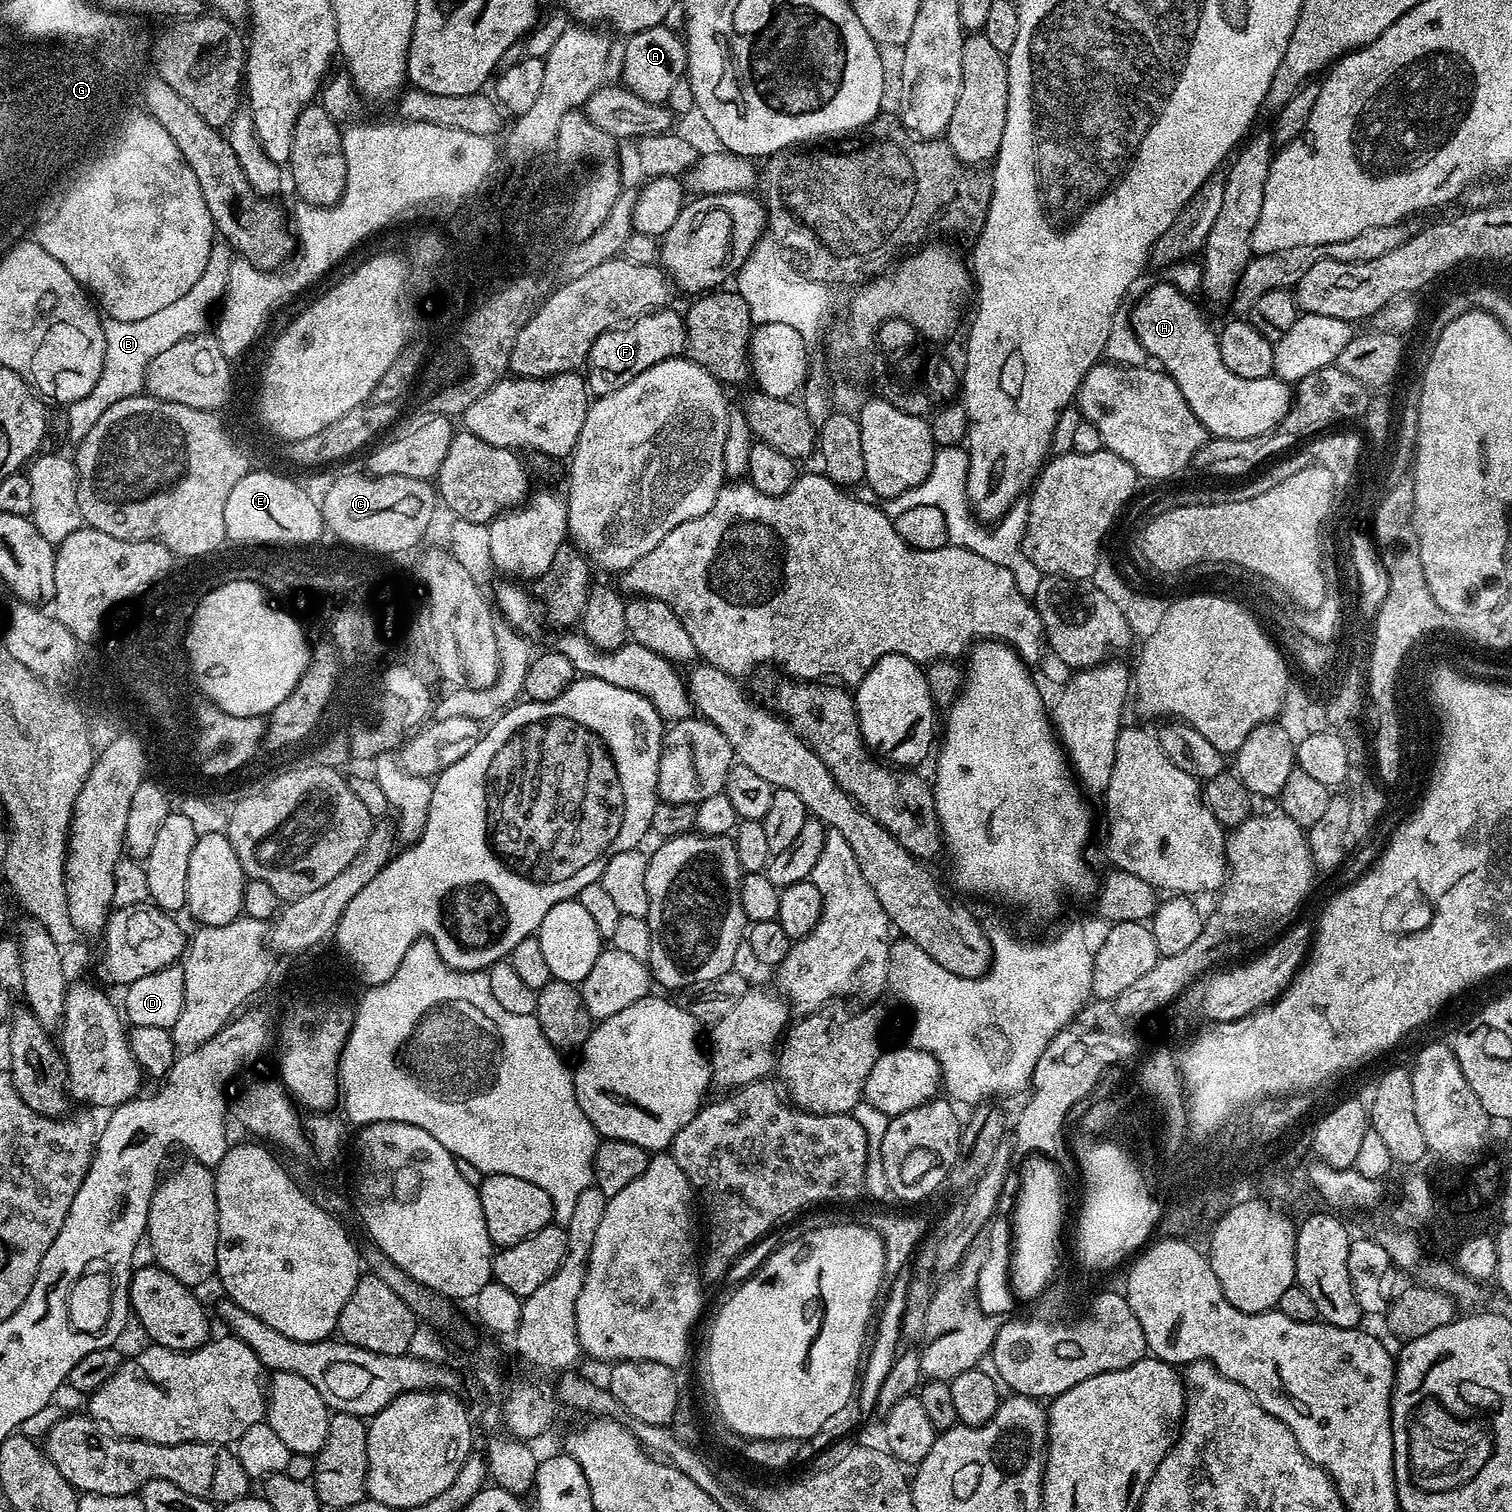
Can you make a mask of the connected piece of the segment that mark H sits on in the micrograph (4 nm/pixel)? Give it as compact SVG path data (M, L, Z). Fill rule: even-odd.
M1156 282L1142 299L1131 305L1132 329L1134 334L1138 334L1138 342L1142 342L1145 353L1151 359L1153 356L1157 360L1155 363L1176 383L1178 390L1182 390L1182 398L1186 398L1190 410L1194 410L1198 422L1202 422L1205 433L1222 440L1243 442L1260 440L1275 428L1277 431L1283 425L1284 415L1292 408L1294 392L1289 381L1280 380L1274 374L1247 380L1226 370L1226 362L1222 362L1220 357L1217 333L1208 329L1208 324L1194 301L1196 300L1191 295L1180 293L1174 285Z

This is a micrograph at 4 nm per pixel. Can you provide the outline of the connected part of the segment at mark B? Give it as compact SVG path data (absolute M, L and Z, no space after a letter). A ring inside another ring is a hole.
M213 243L210 258L206 262L206 270L202 274L202 278L198 278L198 282L194 282L194 286L190 286L190 290L186 290L186 294L182 294L182 298L178 298L178 302L170 302L170 306L165 306L162 310L157 310L155 314L150 314L150 318L138 318L138 322L104 320L106 358L102 362L102 374L98 378L94 390L90 390L90 394L86 394L86 398L69 404L66 408L66 412L68 412L68 436L72 439L72 442L79 442L82 438L86 438L86 434L90 434L94 422L98 422L98 418L102 418L102 414L106 414L106 410L110 410L110 406L114 406L114 402L122 402L122 398L138 396L145 391L144 375L146 370L150 366L150 362L154 358L158 358L158 354L162 354L162 350L170 350L170 346L174 346L174 342L182 342L201 335L207 329L204 328L207 324L209 327L208 307L211 304L212 307L219 305L226 290L226 278L230 274L233 259L234 252L227 243Z

